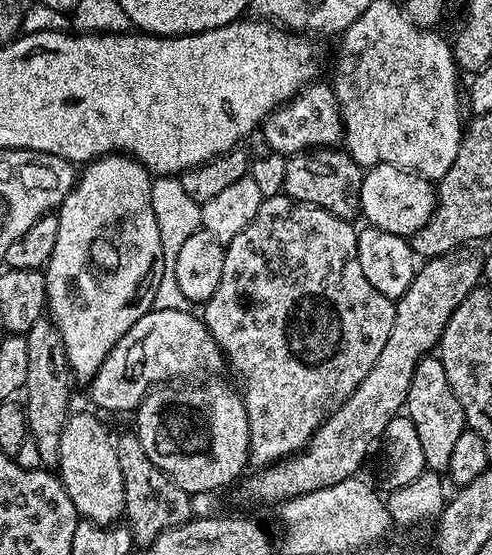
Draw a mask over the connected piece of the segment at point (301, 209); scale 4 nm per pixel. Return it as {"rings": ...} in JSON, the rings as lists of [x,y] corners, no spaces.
{"rings":[[[281,192],[272,198],[265,198],[258,208],[258,216],[234,236],[224,247],[224,263],[222,264],[222,280],[218,280],[218,288],[214,288],[214,296],[203,303],[202,317],[208,325],[221,350],[226,353],[229,363],[240,369],[240,378],[244,381],[242,390],[244,407],[248,410],[248,427],[250,428],[250,444],[248,445],[248,461],[253,467],[265,468],[273,463],[286,459],[299,451],[311,441],[316,431],[326,421],[329,414],[337,409],[366,380],[366,372],[374,368],[374,360],[378,360],[386,340],[390,340],[390,328],[394,328],[396,304],[388,298],[370,280],[366,280],[366,272],[362,272],[362,264],[358,262],[358,230],[349,219],[339,218],[317,206],[299,202]]]}

